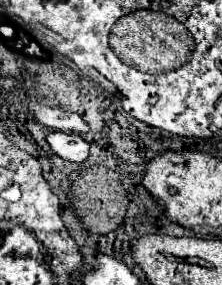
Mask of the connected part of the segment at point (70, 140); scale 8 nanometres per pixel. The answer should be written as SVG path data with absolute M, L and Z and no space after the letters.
M52 131L48 135L48 143L50 143L52 151L66 161L74 161L74 163L82 165L90 157L90 145L76 133Z

